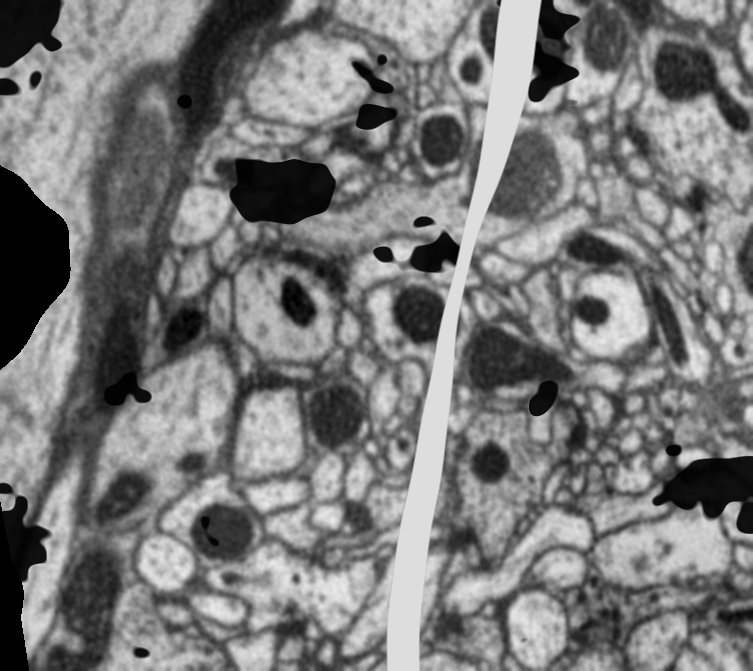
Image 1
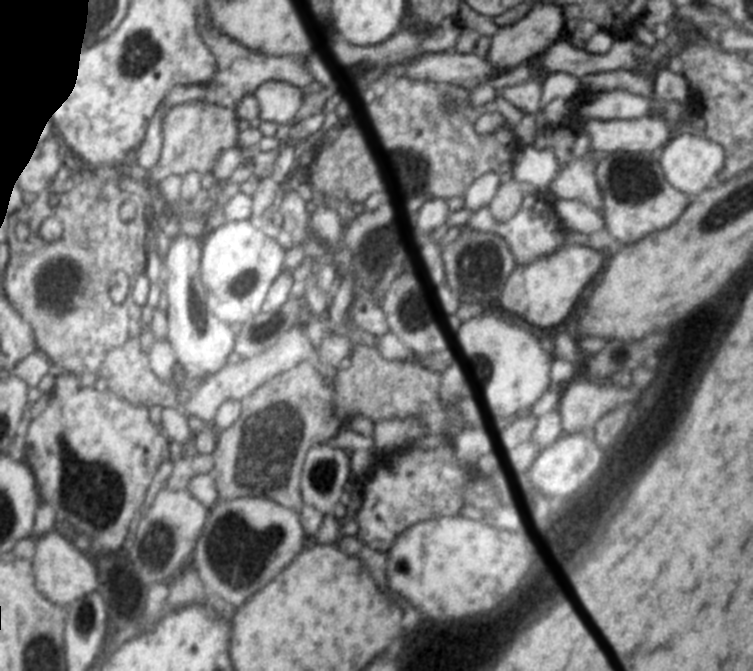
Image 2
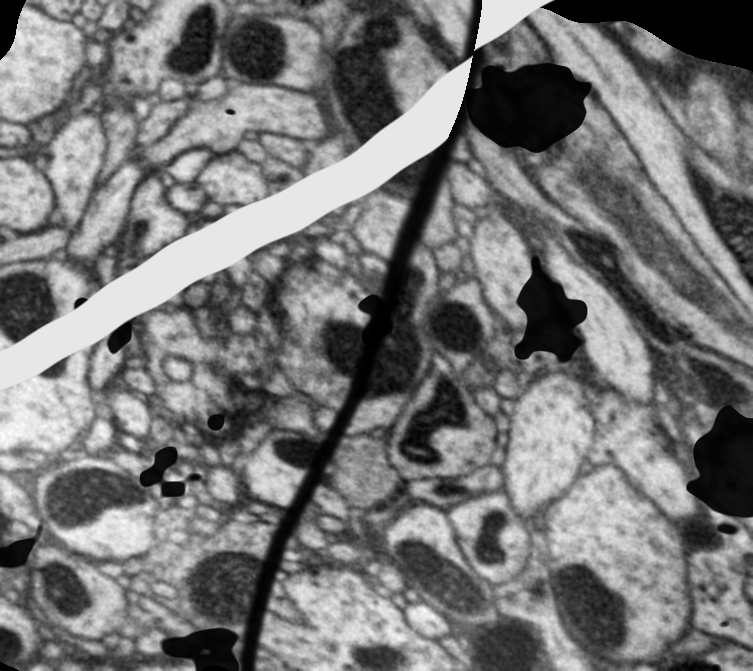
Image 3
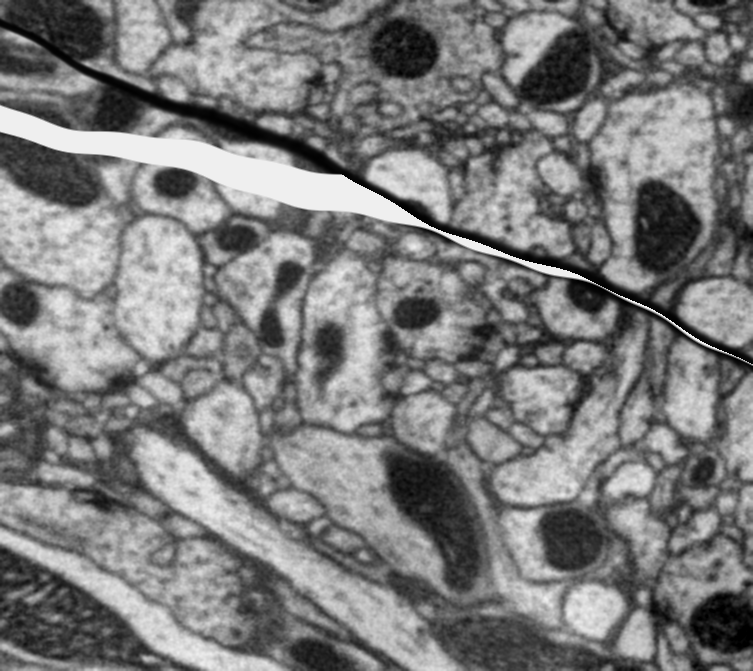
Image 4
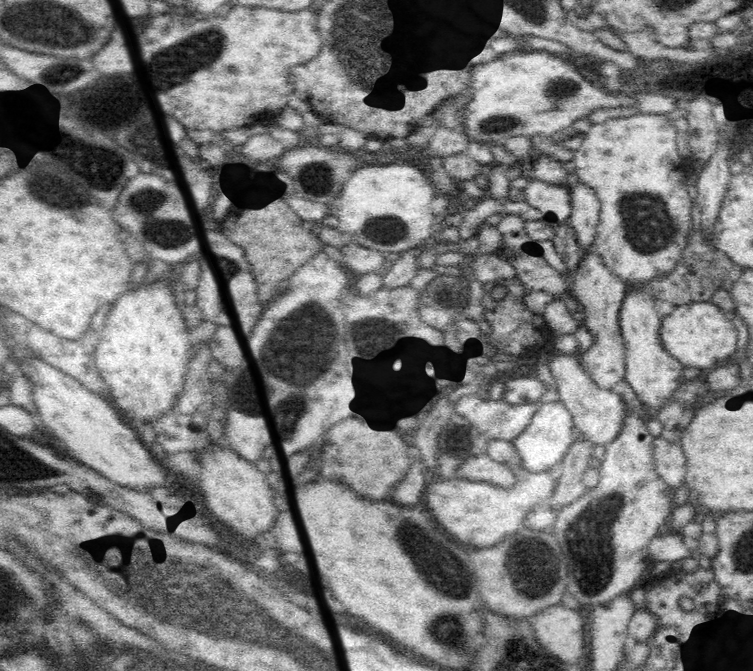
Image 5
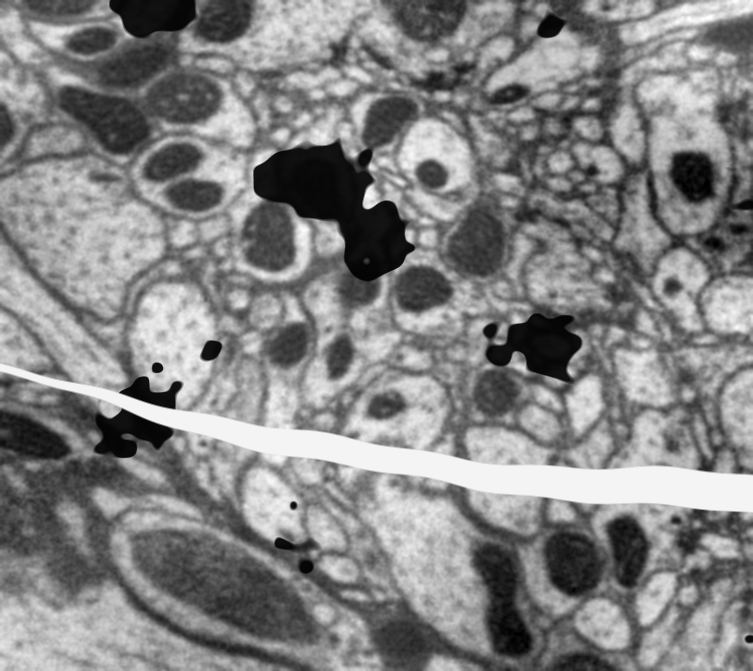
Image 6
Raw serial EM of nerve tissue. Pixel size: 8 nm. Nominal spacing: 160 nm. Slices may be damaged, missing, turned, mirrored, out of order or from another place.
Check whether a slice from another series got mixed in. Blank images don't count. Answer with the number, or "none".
none

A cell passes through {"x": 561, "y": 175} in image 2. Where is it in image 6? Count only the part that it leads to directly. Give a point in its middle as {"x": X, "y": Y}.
{"x": 589, "y": 459}

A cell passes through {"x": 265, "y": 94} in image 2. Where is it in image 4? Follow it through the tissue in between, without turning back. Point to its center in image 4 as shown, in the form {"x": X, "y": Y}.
{"x": 559, "y": 173}

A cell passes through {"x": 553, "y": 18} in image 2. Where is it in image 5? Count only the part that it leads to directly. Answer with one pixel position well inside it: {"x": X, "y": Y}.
{"x": 599, "y": 413}

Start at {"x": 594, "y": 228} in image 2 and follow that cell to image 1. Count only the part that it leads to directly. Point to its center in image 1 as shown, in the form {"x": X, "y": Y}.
{"x": 266, "y": 497}

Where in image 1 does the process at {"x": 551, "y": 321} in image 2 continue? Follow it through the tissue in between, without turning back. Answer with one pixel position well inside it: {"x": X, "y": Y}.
{"x": 270, "y": 444}

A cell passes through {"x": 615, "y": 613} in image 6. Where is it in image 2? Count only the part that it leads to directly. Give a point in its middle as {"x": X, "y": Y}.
{"x": 693, "y": 163}

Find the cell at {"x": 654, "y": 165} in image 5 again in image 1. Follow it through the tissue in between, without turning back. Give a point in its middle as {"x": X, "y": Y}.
{"x": 687, "y": 544}

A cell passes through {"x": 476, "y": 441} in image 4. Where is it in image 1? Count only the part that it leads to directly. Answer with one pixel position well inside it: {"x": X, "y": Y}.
{"x": 325, "y": 478}

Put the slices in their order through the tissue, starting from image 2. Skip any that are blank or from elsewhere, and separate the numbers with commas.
2, 1, 6, 5, 3, 4

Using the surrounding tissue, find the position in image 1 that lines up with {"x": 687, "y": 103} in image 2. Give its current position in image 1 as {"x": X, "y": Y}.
{"x": 179, "y": 618}

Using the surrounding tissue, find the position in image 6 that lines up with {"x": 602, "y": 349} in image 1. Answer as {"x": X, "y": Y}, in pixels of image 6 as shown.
{"x": 467, "y": 168}

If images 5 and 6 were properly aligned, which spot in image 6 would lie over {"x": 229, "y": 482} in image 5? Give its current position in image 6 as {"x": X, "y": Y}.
{"x": 250, "y": 468}

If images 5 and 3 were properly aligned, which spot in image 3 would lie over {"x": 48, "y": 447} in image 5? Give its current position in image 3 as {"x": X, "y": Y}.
{"x": 670, "y": 369}

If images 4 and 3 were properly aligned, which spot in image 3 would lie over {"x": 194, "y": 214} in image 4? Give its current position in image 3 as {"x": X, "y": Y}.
{"x": 476, "y": 521}

